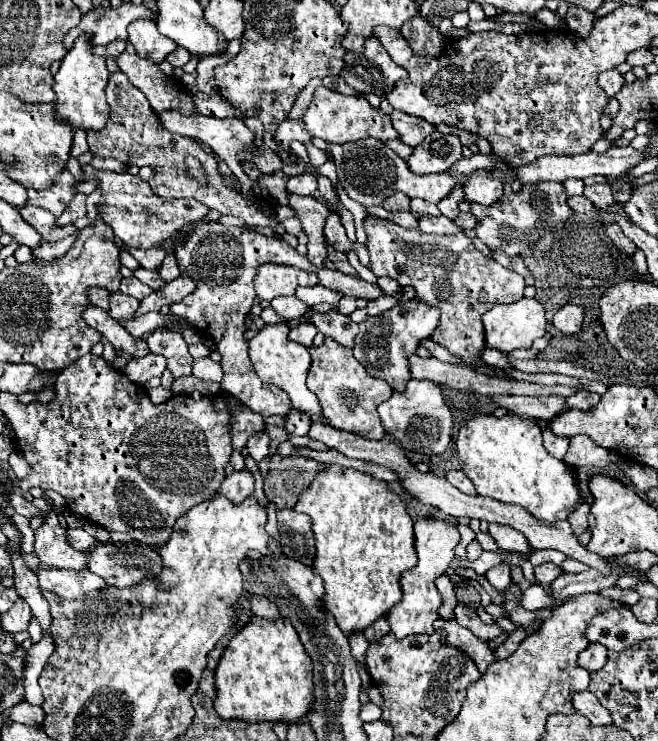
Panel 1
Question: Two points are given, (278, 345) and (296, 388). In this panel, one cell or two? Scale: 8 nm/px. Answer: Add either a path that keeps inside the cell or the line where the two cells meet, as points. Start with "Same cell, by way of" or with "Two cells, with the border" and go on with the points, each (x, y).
Same cell, by way of (292, 367)

